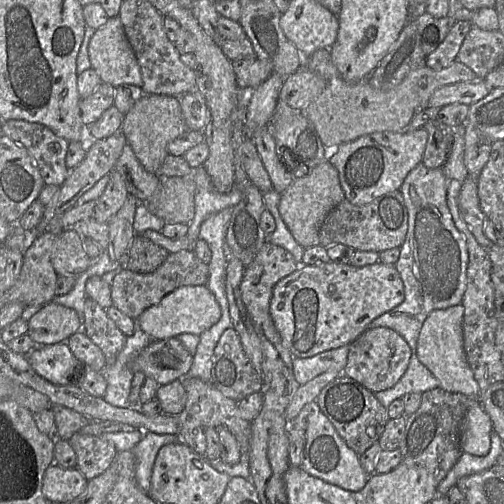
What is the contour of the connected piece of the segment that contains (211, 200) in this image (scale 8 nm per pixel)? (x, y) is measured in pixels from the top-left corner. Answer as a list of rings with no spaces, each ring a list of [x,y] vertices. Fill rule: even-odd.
[[[204,167],[193,168],[192,172],[185,176],[191,177],[196,184],[196,210],[186,235],[191,241],[196,242],[199,239],[202,223],[225,208],[233,208],[238,204],[243,190],[234,187],[230,192],[219,193],[213,187],[211,178]]]

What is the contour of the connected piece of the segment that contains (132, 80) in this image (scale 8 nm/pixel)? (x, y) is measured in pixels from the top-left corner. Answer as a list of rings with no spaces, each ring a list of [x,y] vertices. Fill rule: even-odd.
[[[119,16],[109,17],[104,25],[96,29],[90,39],[88,53],[91,67],[99,75],[102,82],[111,84],[114,87],[127,84],[142,87],[140,66],[128,42]]]

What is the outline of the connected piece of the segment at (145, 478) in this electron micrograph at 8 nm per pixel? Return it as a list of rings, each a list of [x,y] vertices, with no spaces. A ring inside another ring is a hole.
[[[145,432],[133,449],[136,481],[148,495],[150,495],[151,475],[157,453],[162,446],[173,443],[183,443],[179,434]]]

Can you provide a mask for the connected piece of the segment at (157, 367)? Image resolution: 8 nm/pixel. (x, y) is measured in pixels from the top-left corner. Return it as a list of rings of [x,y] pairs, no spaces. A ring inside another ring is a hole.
[[[177,337],[154,340],[133,359],[131,370],[133,373],[142,372],[146,377],[152,378],[159,385],[164,385],[187,376],[192,366],[193,357],[194,355],[186,349]]]

